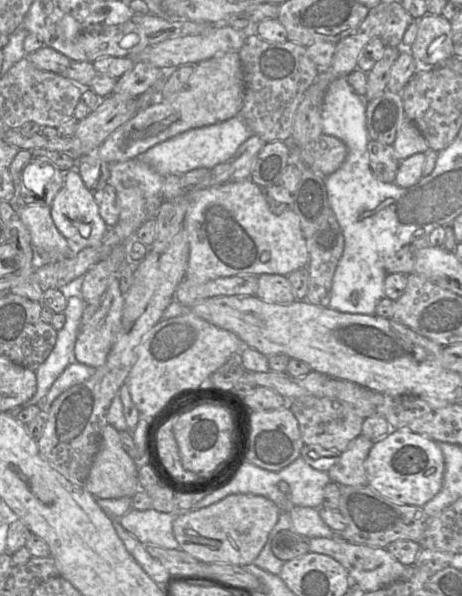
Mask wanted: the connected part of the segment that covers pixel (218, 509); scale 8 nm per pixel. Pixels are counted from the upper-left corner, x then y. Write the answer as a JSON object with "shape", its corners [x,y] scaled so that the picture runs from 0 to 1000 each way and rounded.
{"shape":[[[500,829],[448,851],[383,866],[372,888],[387,919],[429,940],[526,950],[561,931],[604,864],[604,851],[571,832]]]}

